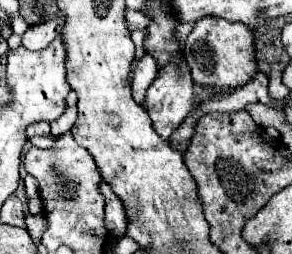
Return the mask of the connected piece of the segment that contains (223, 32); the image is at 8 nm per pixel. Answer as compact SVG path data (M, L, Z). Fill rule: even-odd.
M202 18L194 24L194 30L184 44L184 58L192 70L192 82L196 86L206 84L206 88L242 88L258 72L254 32L246 24L222 18Z

